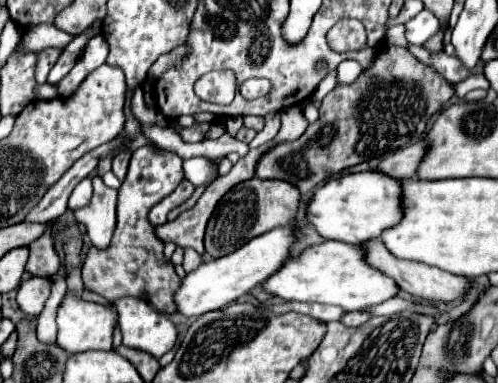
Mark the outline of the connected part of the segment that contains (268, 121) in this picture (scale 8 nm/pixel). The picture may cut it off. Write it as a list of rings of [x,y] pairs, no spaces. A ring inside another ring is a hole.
[[[270,113],[265,117],[265,125],[262,131],[258,132],[255,138],[249,143],[250,149],[257,148],[267,141],[273,139],[280,127],[281,127],[281,116],[280,113]]]

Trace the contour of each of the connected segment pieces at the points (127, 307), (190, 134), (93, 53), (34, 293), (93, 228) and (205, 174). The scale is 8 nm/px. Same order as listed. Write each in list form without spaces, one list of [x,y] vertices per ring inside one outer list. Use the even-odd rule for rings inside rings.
[[[125,297],[115,307],[119,311],[119,329],[125,347],[151,353],[159,359],[175,345],[177,329],[173,321],[149,303],[137,297]]]
[[[194,123],[191,126],[191,129],[183,129],[183,131],[181,131],[181,137],[183,137],[183,141],[188,143],[201,142],[204,140],[205,134],[209,128],[209,123]]]
[[[95,35],[87,41],[85,45],[85,51],[81,55],[81,81],[91,73],[95,71],[99,65],[105,63],[107,59],[107,41],[103,41],[101,35]]]
[[[29,277],[19,285],[17,305],[25,315],[39,315],[45,307],[53,281],[45,277]]]
[[[99,175],[93,177],[93,199],[87,207],[77,209],[75,217],[87,227],[87,235],[97,249],[107,249],[117,223],[117,189],[103,183]]]
[[[195,157],[195,159],[187,159],[183,163],[183,171],[185,171],[185,179],[189,179],[195,187],[209,187],[217,177],[219,177],[219,163],[225,157]]]

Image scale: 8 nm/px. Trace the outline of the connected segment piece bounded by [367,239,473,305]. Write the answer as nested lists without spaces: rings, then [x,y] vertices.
[[[373,239],[367,243],[367,249],[369,249],[369,261],[381,269],[383,273],[387,273],[389,277],[395,277],[397,285],[401,287],[401,291],[407,291],[419,299],[425,299],[425,301],[433,301],[433,303],[455,303],[459,299],[463,299],[473,281],[467,279],[467,277],[459,277],[459,275],[451,275],[451,273],[445,273],[443,269],[435,269],[435,267],[429,267],[427,263],[419,263],[419,261],[403,261],[403,259],[397,259],[389,253],[389,249],[379,241],[379,239]]]

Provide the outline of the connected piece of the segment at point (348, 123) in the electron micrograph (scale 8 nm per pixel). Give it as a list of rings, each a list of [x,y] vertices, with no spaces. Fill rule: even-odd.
[[[389,45],[387,49],[383,49],[383,53],[379,53],[375,65],[363,71],[355,83],[339,85],[323,99],[323,105],[319,109],[321,113],[319,121],[311,123],[307,127],[307,133],[303,133],[303,137],[287,145],[277,145],[275,149],[271,149],[271,153],[265,153],[263,161],[259,161],[259,169],[255,175],[259,179],[283,179],[295,185],[301,191],[301,195],[313,193],[319,185],[323,185],[343,169],[349,169],[357,163],[375,157],[383,157],[389,151],[393,151],[393,147],[401,149],[409,141],[411,143],[419,141],[427,131],[427,123],[431,121],[431,117],[437,115],[445,107],[445,103],[449,103],[451,97],[453,87],[447,81],[443,81],[433,69],[427,69],[427,65],[423,65],[417,57],[413,57],[405,47]]]

